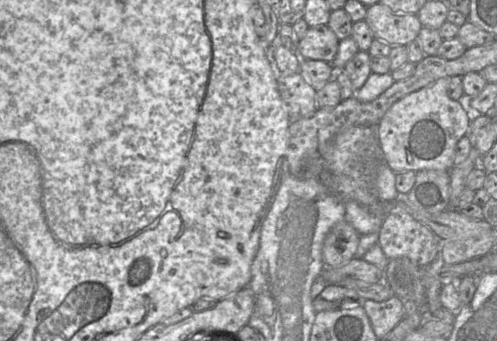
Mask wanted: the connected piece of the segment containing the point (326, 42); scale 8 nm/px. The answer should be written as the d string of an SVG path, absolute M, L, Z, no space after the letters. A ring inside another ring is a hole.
M328 25L309 27L298 44L304 58L331 63L339 48L340 40Z

